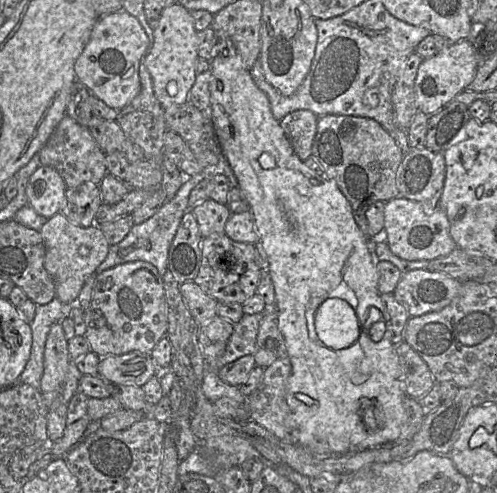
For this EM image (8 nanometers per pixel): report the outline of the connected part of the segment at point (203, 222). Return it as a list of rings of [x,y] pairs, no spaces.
[[[210,198],[189,210],[195,215],[203,238],[224,233],[226,222],[232,214],[226,204],[218,203]]]

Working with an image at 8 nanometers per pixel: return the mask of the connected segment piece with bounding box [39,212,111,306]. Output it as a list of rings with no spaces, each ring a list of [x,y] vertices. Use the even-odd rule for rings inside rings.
[[[60,212],[47,219],[39,232],[45,245],[44,266],[55,283],[56,297],[65,306],[71,306],[79,296],[86,278],[94,274],[107,257],[111,245],[98,225],[76,225]]]

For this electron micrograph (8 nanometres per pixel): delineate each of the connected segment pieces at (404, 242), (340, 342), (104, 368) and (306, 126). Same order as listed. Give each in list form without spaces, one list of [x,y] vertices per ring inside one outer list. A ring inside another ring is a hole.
[[[401,196],[385,202],[384,233],[391,252],[408,261],[431,261],[446,256],[457,248],[450,235],[449,220],[439,206],[427,205]]]
[[[327,298],[315,313],[318,339],[332,350],[345,349],[356,342],[360,325],[355,310],[345,300]]]
[[[139,351],[108,355],[102,357],[98,364],[98,375],[111,384],[142,387],[156,374],[157,369],[150,354]]]
[[[309,110],[293,111],[279,122],[294,152],[302,160],[312,154],[318,116]]]

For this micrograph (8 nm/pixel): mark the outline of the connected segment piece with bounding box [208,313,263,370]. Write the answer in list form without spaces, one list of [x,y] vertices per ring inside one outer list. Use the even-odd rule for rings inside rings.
[[[263,313],[244,314],[241,320],[234,324],[225,352],[215,360],[215,366],[208,368],[219,370],[243,356],[254,355],[257,351],[257,334],[262,317]]]

